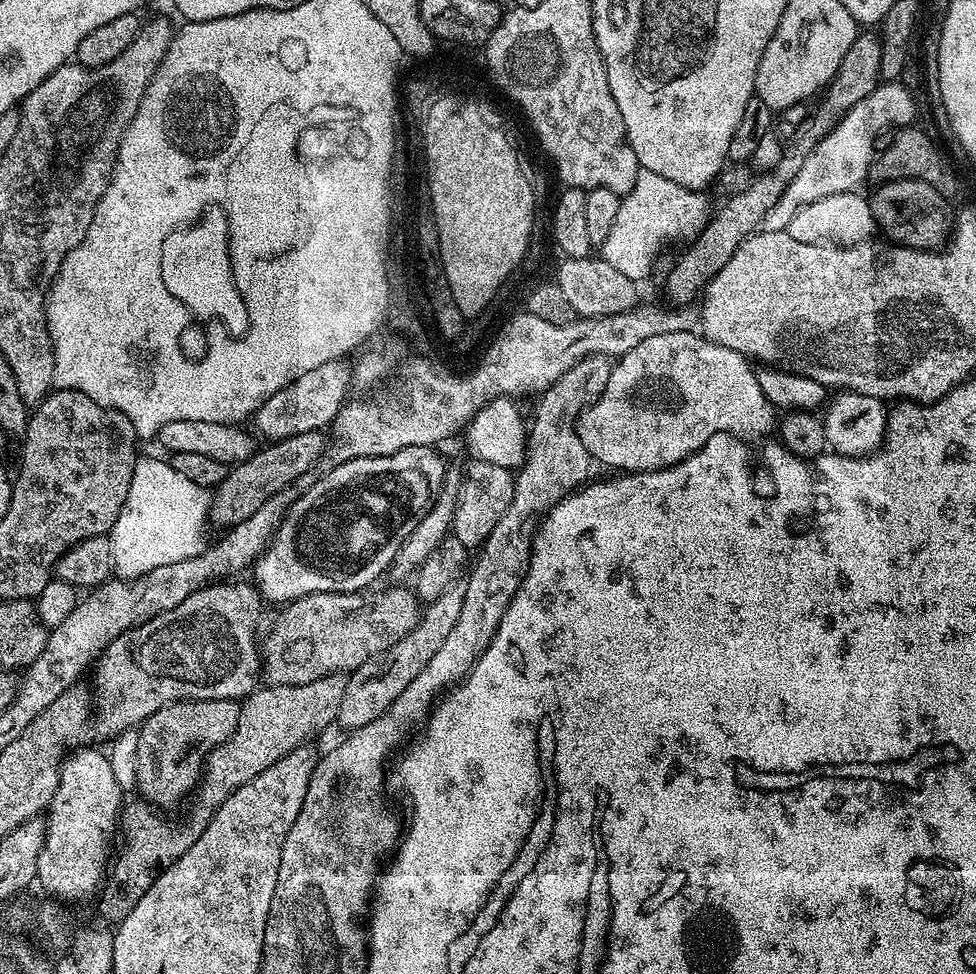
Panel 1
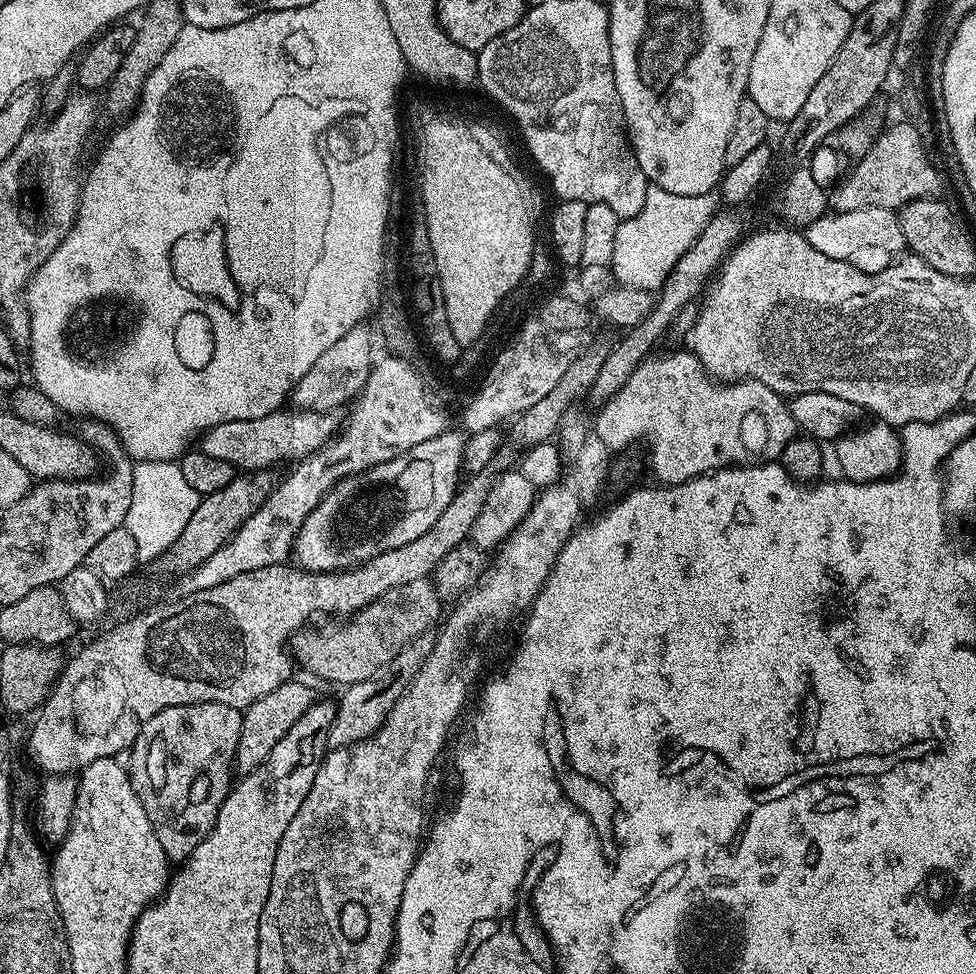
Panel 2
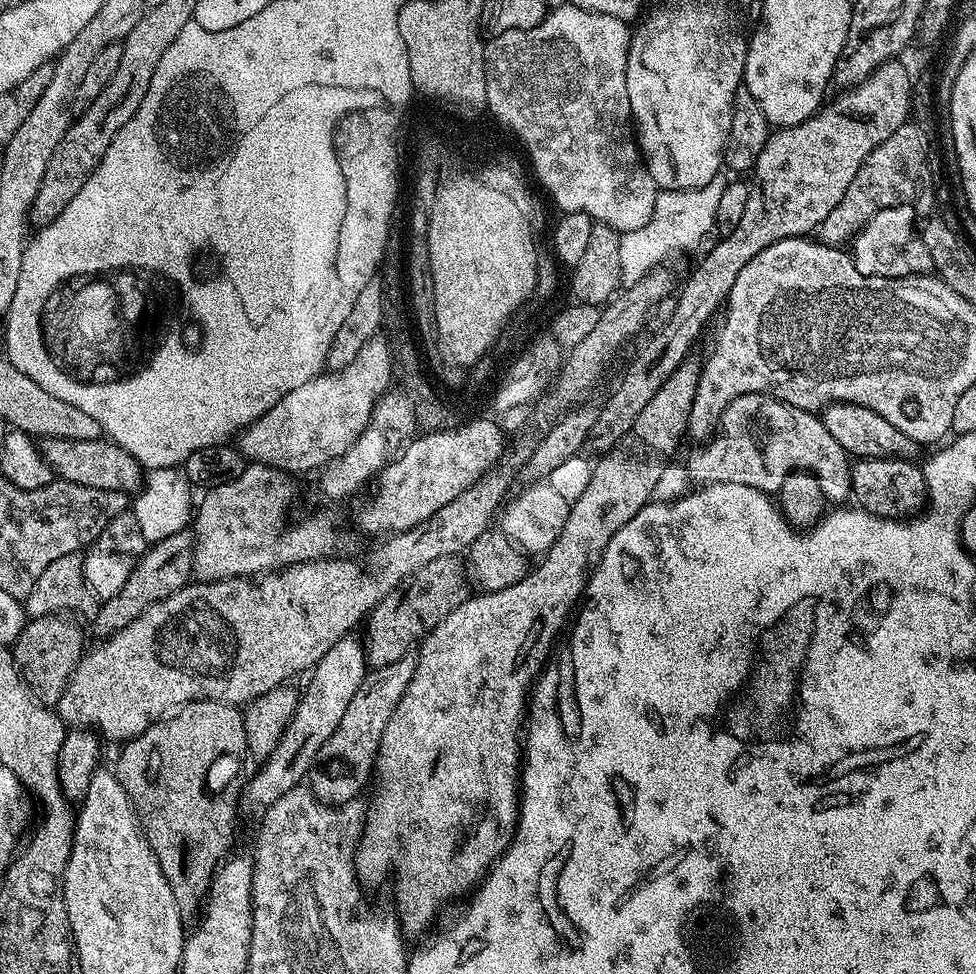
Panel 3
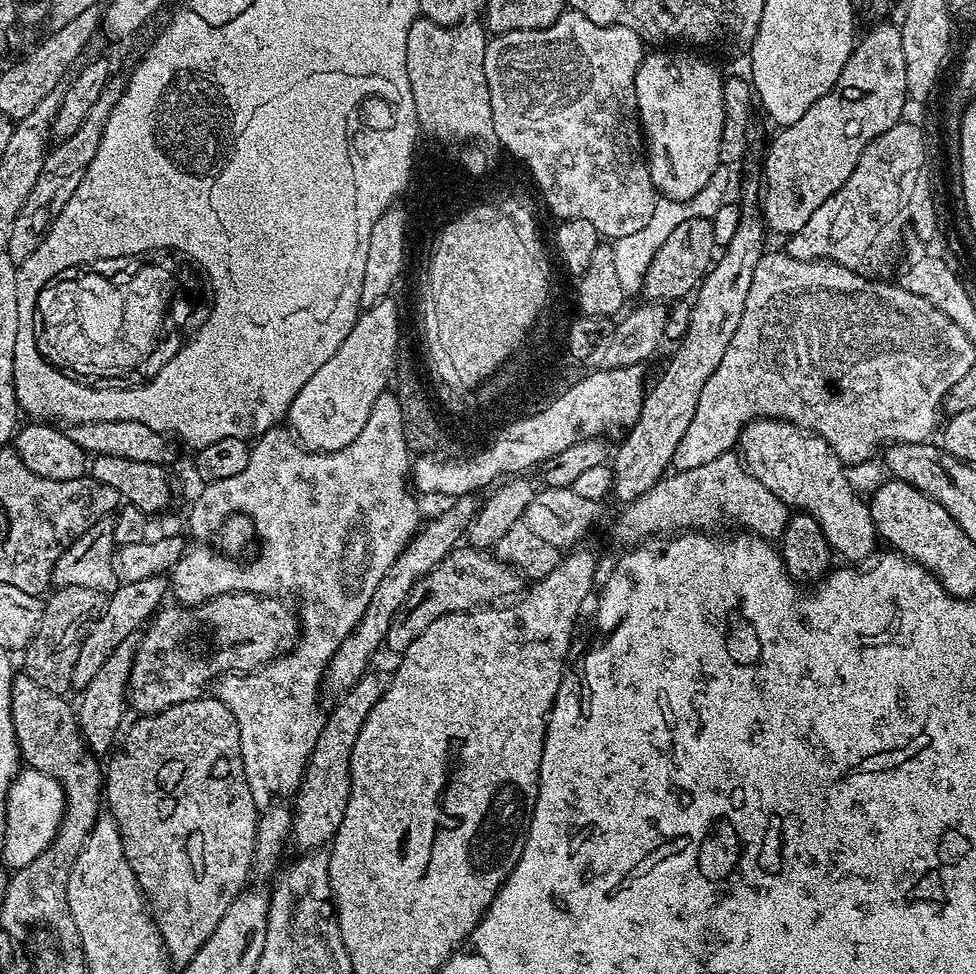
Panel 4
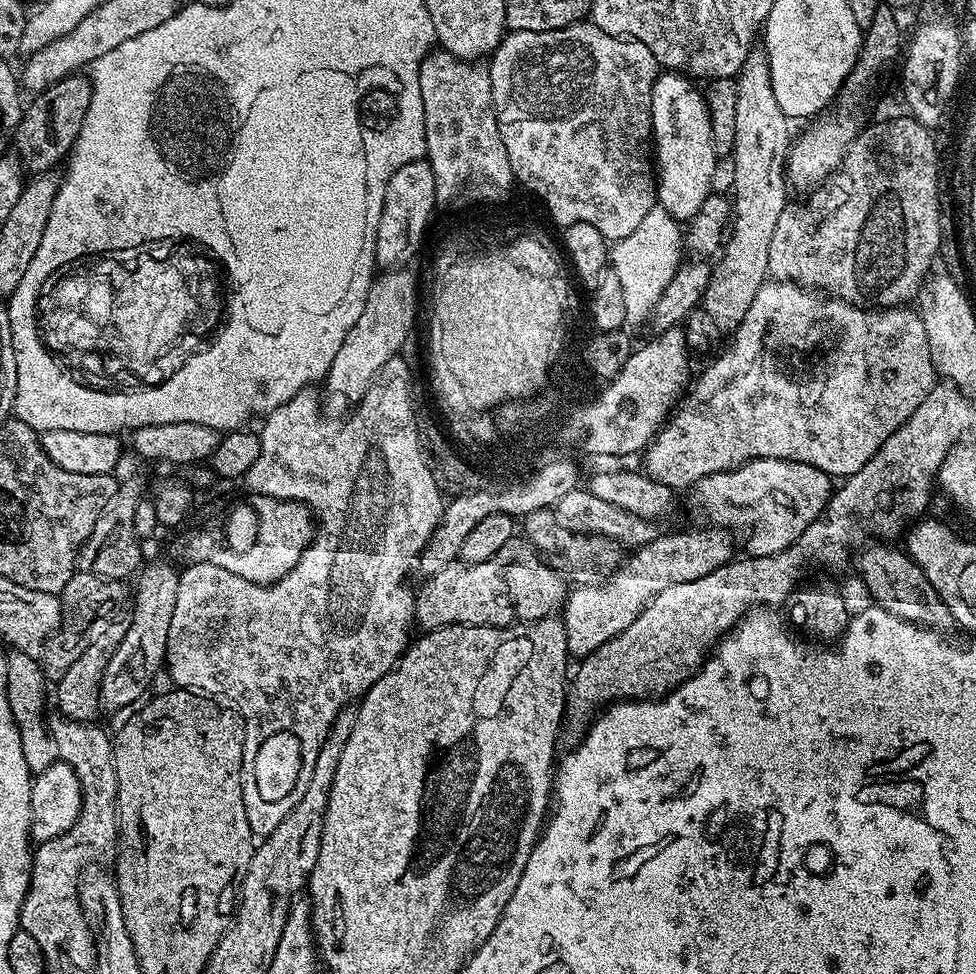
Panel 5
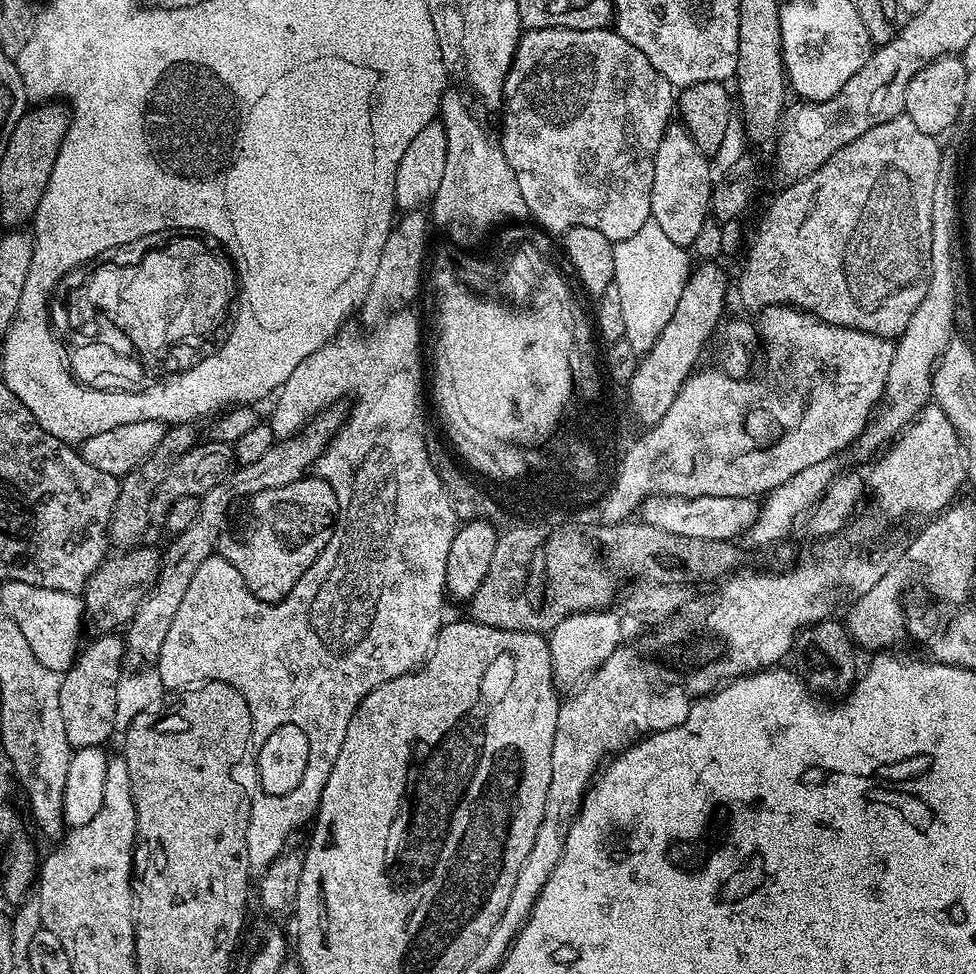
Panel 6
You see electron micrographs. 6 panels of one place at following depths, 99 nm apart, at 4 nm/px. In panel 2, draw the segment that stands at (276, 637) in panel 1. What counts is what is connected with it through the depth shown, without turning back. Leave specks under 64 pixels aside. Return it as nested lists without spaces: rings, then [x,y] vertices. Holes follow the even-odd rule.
[[[431,579],[406,582],[406,586],[386,590],[386,594],[347,617],[343,623],[328,622],[325,628],[316,628],[313,632],[297,631],[290,641],[290,652],[299,667],[301,664],[309,668],[320,680],[339,686],[357,684],[386,666],[386,662],[393,660],[411,640],[429,631],[433,627],[431,624],[441,619],[440,605],[441,596]]]

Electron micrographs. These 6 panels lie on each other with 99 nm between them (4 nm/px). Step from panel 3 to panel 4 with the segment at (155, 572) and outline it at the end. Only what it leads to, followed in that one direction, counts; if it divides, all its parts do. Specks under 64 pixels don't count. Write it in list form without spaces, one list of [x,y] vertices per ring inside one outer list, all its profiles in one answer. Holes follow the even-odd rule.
[[[151,576],[142,578],[142,582],[121,584],[111,593],[107,597],[104,612],[98,618],[98,622],[94,622],[94,626],[86,634],[86,642],[82,642],[82,650],[78,650],[78,662],[74,662],[72,688],[83,690],[92,681],[94,674],[98,674],[102,666],[106,666],[106,658],[110,658],[110,654],[114,654],[114,650],[118,650],[122,642],[135,637],[151,621],[165,603],[169,592],[170,584],[164,576]]]

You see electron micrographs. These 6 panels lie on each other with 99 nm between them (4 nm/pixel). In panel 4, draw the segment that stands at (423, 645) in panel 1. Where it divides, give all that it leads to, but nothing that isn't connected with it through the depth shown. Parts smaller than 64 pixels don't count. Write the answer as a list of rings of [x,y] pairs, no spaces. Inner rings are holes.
[[[369,670],[355,686],[343,693],[336,709],[330,714],[327,713],[318,742],[314,742],[314,750],[304,768],[300,789],[294,797],[296,808],[291,809],[290,840],[304,848],[300,850],[323,849],[336,835],[342,822],[342,814],[346,814],[346,802],[350,798],[350,760],[354,744],[370,710],[378,702],[378,698],[382,698],[384,691],[385,677],[380,677],[375,670]]]

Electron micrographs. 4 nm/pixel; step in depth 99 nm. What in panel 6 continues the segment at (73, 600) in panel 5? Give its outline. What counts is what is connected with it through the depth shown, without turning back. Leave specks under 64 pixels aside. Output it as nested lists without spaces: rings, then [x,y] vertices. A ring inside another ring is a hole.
[[[137,546],[109,555],[104,563],[94,570],[94,574],[86,582],[82,593],[84,614],[87,627],[93,628],[96,634],[112,634],[123,629],[136,613],[136,607],[150,594],[156,585],[160,573],[161,549]]]

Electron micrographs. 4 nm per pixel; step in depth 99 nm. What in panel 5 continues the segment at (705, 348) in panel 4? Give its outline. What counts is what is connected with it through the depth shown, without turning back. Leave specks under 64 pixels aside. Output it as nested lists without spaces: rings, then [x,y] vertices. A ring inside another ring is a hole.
[[[753,47],[746,62],[742,62],[742,70],[734,79],[736,81],[734,146],[730,157],[734,162],[734,182],[730,189],[732,217],[726,239],[722,244],[722,251],[715,263],[711,265],[709,284],[706,286],[702,301],[702,309],[708,315],[711,327],[721,328],[728,333],[739,326],[742,318],[746,318],[746,310],[750,310],[750,302],[754,302],[754,294],[758,294],[765,280],[769,279],[770,241],[774,238],[774,229],[778,227],[778,217],[790,203],[790,196],[788,196],[790,185],[784,175],[784,168],[788,165],[788,150],[794,139],[793,133],[788,133],[790,117],[782,114],[782,106],[778,106],[778,98],[774,96],[774,86],[770,84],[770,62],[763,47]]]

